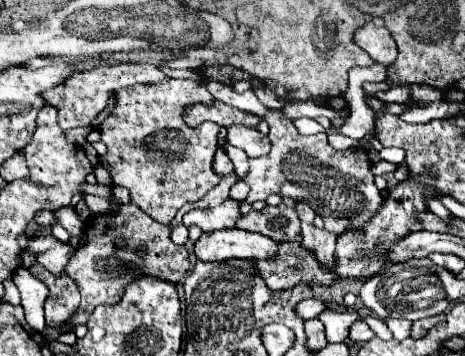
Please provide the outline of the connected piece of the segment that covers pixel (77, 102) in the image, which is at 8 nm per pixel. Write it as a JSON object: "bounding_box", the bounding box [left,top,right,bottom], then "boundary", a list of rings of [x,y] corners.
{"bounding_box":[41,64,167,130],"boundary":[[[115,64],[115,66],[97,66],[93,70],[87,72],[77,72],[71,74],[65,82],[61,82],[59,86],[45,90],[41,96],[45,98],[47,104],[55,106],[59,110],[59,126],[63,130],[75,128],[75,126],[89,126],[97,114],[107,106],[109,94],[113,94],[115,90],[133,86],[137,82],[143,84],[153,84],[153,82],[161,82],[167,76],[153,64]]]}

